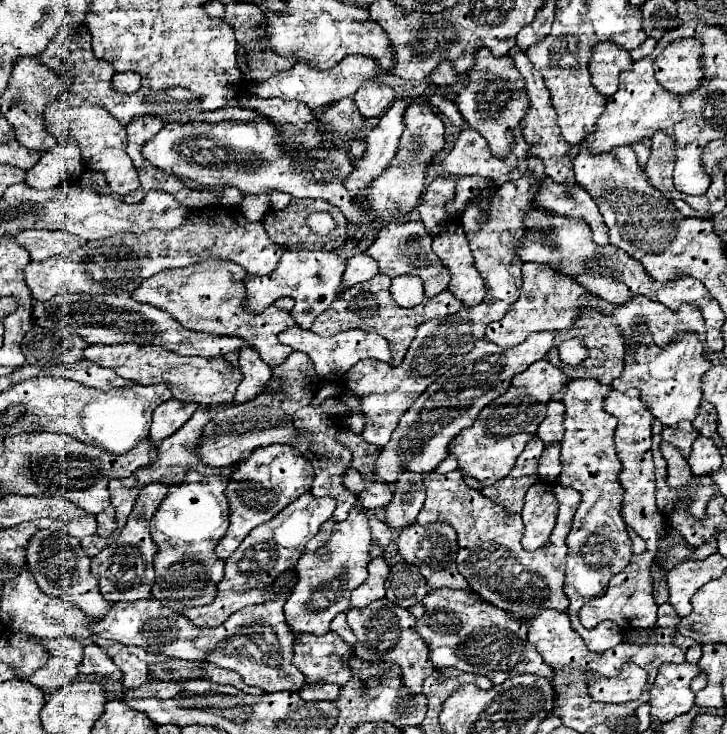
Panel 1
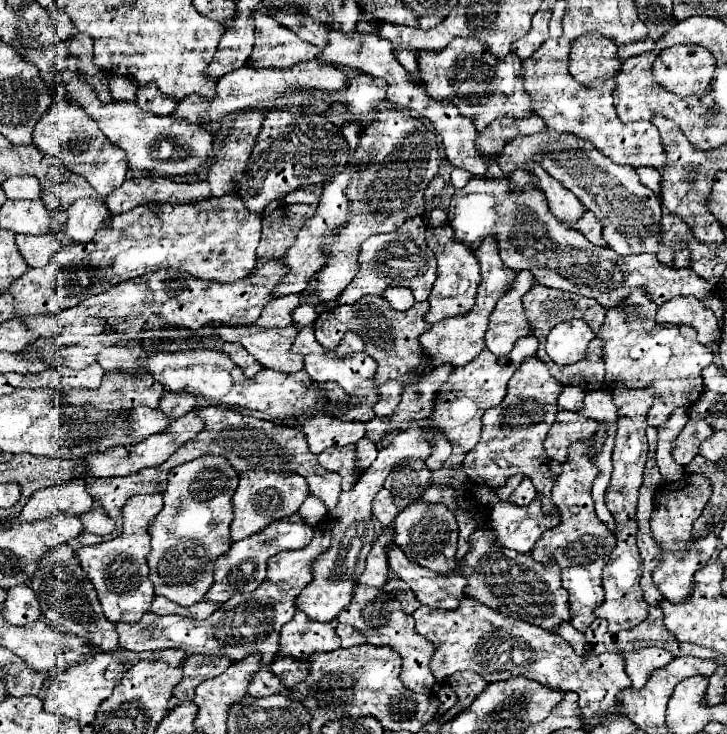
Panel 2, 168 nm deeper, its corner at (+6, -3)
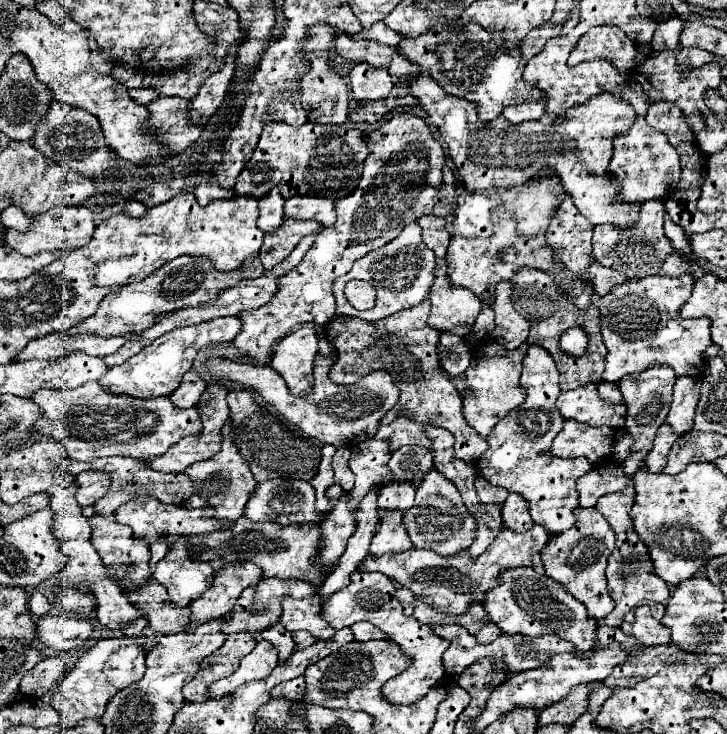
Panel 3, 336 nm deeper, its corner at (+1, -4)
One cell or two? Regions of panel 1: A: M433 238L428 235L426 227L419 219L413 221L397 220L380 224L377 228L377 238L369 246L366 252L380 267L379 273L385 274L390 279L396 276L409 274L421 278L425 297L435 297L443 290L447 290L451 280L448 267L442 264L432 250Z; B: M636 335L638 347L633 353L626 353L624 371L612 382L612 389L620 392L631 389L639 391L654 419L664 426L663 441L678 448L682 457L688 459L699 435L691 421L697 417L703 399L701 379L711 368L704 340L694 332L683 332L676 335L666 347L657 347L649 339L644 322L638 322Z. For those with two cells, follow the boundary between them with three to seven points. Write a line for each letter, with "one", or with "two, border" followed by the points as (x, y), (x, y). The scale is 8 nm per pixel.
A: one
B: two, border (690, 421), (682, 420), (676, 426), (664, 427)

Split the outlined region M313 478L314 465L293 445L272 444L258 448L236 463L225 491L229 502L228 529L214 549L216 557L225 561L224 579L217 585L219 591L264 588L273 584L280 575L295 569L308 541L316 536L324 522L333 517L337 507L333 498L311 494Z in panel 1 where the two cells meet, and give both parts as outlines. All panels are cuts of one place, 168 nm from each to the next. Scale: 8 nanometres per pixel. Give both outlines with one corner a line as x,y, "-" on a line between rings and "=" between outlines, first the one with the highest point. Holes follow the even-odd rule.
272,444
258,448
237,462
225,491
229,502
229,525
214,549
216,557
222,561
230,558
253,528
268,522
285,506
311,491
313,478
314,465
293,445
=
302,494
295,502
285,506
268,522
253,528
241,542
236,553
225,560
224,579
217,585
219,591
248,591
273,584
278,577
294,570
310,539
320,531
320,526
334,515
337,503
333,498

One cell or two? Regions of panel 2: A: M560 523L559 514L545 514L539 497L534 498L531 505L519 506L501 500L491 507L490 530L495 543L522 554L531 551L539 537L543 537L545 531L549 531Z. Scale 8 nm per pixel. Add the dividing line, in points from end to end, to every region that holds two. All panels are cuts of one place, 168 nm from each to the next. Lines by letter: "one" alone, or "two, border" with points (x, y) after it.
A: one

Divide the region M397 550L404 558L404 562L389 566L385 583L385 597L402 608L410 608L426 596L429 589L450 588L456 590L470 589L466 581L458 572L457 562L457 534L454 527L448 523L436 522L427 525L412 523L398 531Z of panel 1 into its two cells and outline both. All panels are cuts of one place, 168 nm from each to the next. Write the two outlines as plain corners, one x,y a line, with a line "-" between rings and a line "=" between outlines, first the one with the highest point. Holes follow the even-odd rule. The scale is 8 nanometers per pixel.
436,522
427,525
412,523
398,531
397,550
406,562
418,567
418,571
424,576
425,582
431,590
450,588
456,590
470,589
466,581
458,572
457,562
457,534
454,527
448,523
=
398,562
389,566
385,583
385,597
402,608
410,608
426,596
428,583
418,571
418,567
410,562

